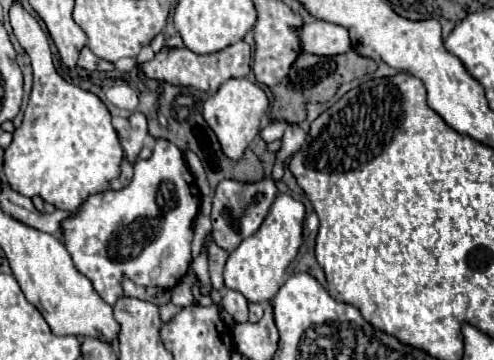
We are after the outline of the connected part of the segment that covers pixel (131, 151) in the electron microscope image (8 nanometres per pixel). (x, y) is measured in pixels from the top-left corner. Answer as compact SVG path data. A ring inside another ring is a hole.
M133 113L129 117L129 129L119 131L119 137L121 137L123 149L125 149L125 159L131 165L135 165L137 157L139 157L139 151L143 149L143 143L145 143L145 137L147 137L145 115L143 113Z

